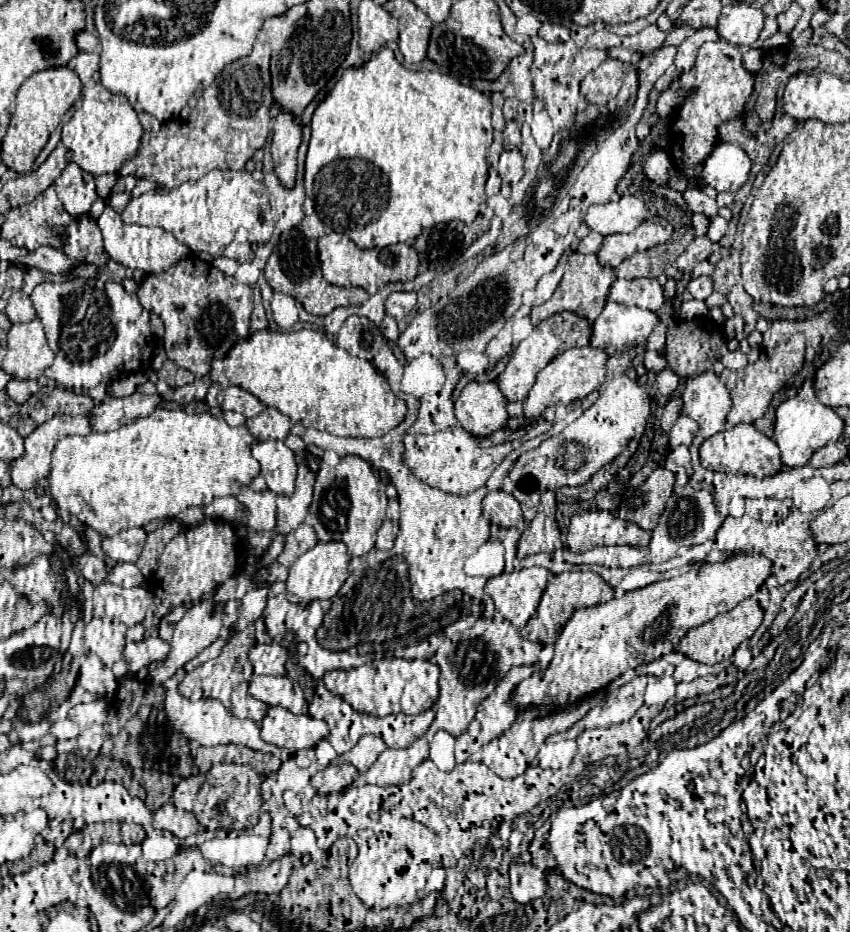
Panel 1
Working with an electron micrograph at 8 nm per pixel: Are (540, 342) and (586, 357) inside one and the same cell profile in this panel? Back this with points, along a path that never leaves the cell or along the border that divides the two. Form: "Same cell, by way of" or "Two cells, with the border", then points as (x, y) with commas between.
Two cells, with the border (523, 403), (528, 397), (530, 388), (536, 382), (538, 372), (545, 368), (552, 358), (555, 358), (559, 353), (571, 347), (589, 345)

